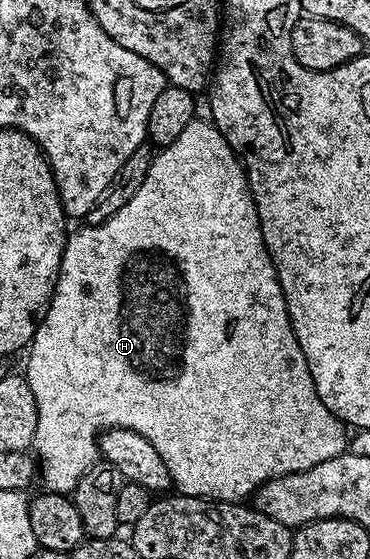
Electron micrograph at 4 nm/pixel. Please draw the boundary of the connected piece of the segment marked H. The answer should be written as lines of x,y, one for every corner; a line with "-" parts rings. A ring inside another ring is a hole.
191,119
177,141
162,148
154,156
144,183
137,189
137,193
133,193
127,205
122,205
103,224
83,225
80,231
72,230
68,234
51,304
26,352
25,378
37,401
37,433
33,451
38,459
41,479
43,477
47,482
48,492
74,492
77,481
81,481
90,467
96,466
100,458
98,438
108,427
133,429
133,433
141,433
141,437
145,437
145,441
149,441
149,445
157,449
161,461
165,461
172,484
184,495
208,500
246,500
254,496
259,486
270,479
313,469
313,465
321,465
321,461
329,461
348,450
348,428
333,413
329,413
325,405
321,405
321,397
317,397
305,353
301,353
301,345
297,345
275,266
267,256
267,246
261,233
251,187
247,183
247,172
243,170
239,156
215,128
215,124
203,119

